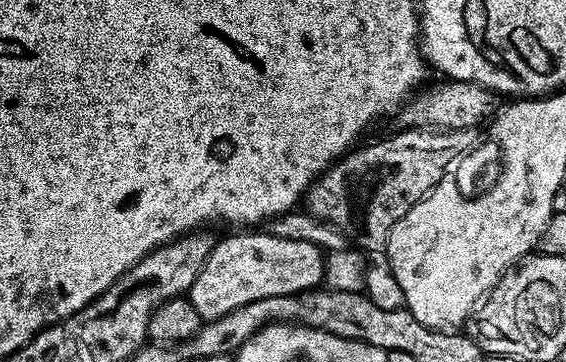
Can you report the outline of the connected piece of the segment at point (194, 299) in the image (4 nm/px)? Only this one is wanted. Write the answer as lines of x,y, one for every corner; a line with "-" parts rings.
236,231
233,237
224,237
213,244
210,255
198,271
198,279
187,291
188,302
198,311
205,322
218,319
238,307
246,307
246,303
254,303
258,299
270,299
278,295
294,295
306,293
317,288
324,281
326,253
314,243
302,239
275,238
265,231

